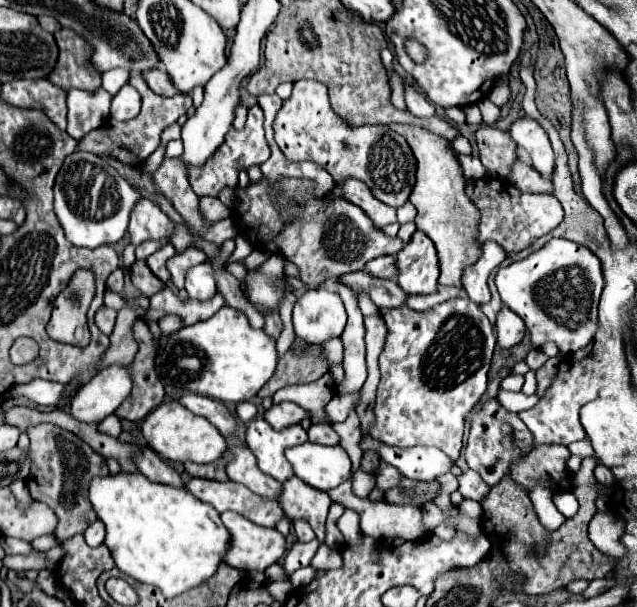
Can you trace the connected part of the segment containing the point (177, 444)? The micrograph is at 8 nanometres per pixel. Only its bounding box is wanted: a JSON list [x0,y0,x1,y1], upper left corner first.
[140,400,228,464]

